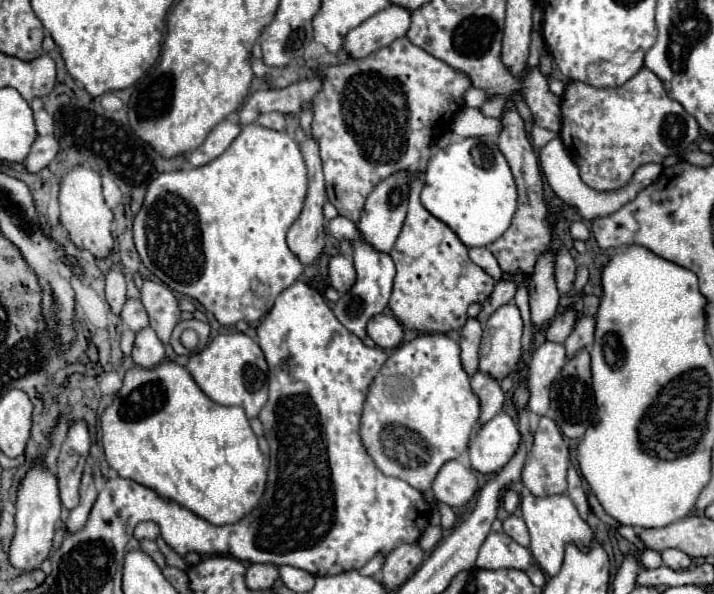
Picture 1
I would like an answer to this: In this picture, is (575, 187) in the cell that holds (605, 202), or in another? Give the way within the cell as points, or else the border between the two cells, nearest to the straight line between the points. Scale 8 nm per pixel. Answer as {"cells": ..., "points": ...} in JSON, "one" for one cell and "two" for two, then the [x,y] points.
{"cells":"one","points":[[588,201]]}

